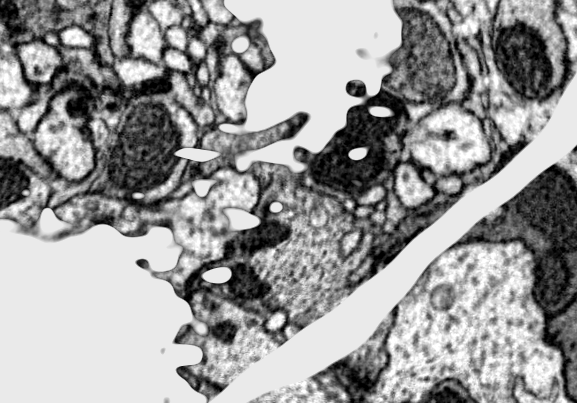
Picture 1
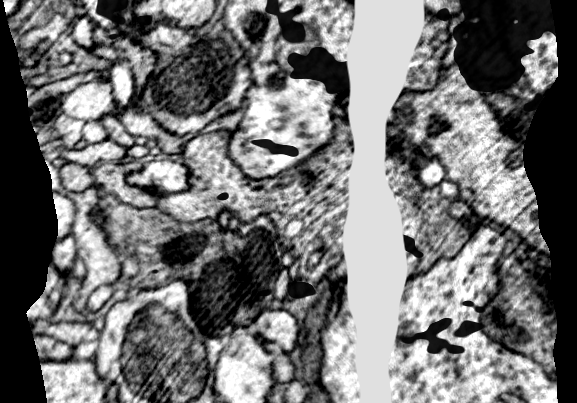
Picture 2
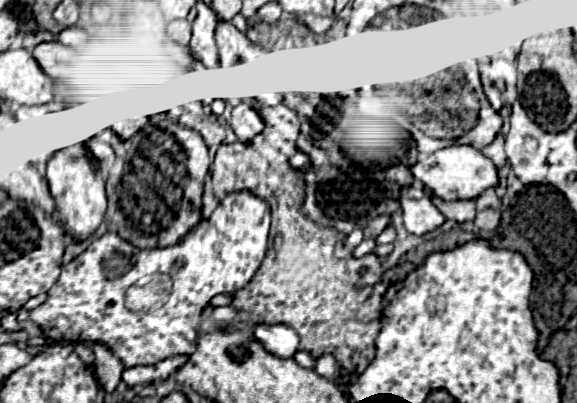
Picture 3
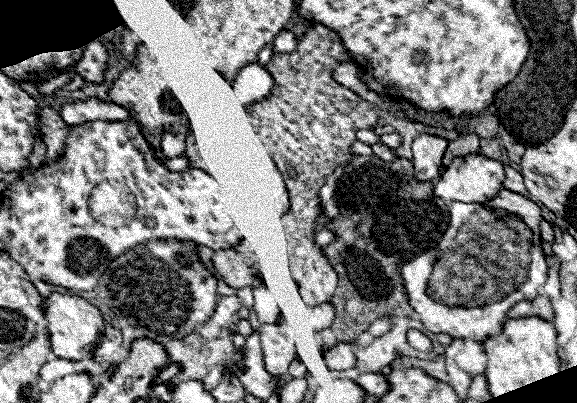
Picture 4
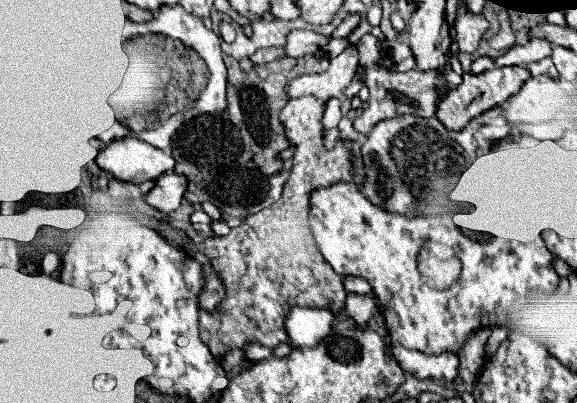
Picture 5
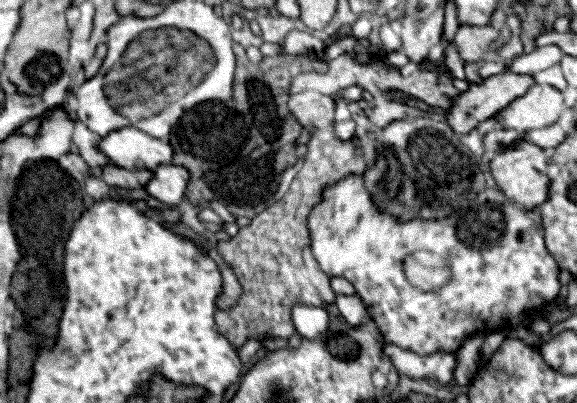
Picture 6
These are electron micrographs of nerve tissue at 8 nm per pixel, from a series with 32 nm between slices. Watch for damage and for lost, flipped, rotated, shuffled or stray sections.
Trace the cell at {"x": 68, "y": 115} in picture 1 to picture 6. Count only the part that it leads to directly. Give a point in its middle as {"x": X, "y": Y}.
{"x": 521, "y": 171}

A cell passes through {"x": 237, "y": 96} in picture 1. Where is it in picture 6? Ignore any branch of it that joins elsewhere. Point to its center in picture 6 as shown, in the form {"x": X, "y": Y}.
{"x": 343, "y": 114}

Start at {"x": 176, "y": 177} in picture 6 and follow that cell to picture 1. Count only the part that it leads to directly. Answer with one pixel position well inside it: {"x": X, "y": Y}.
{"x": 410, "y": 190}

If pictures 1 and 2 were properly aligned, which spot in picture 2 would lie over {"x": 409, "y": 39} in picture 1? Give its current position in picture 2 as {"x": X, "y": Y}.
{"x": 148, "y": 364}

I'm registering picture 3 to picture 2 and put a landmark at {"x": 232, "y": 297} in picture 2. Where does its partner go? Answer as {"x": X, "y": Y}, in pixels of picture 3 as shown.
{"x": 384, "y": 159}

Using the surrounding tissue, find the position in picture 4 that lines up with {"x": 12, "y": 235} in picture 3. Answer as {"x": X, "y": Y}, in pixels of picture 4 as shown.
{"x": 1, "y": 327}

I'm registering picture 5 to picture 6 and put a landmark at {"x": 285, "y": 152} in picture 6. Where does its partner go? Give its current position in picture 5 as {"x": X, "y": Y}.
{"x": 276, "y": 164}

